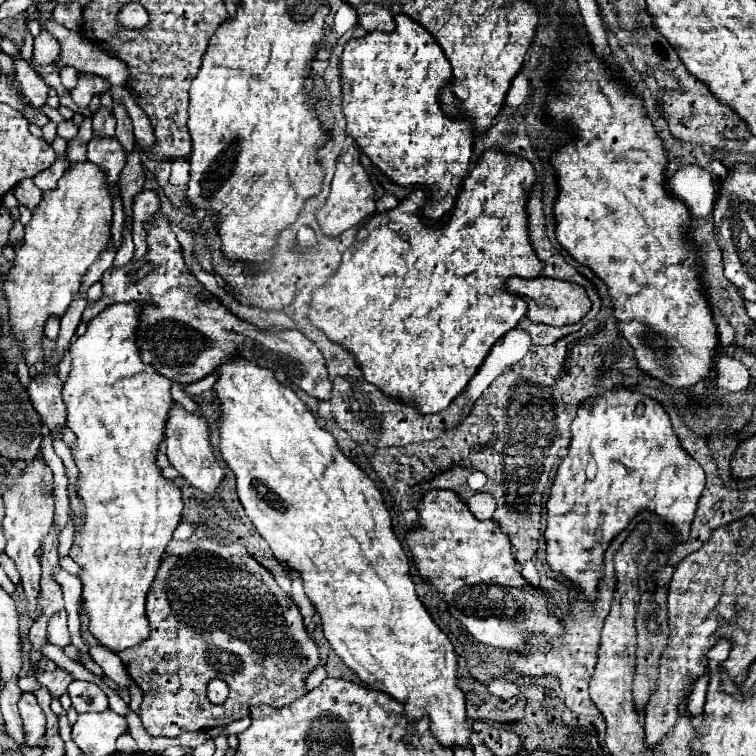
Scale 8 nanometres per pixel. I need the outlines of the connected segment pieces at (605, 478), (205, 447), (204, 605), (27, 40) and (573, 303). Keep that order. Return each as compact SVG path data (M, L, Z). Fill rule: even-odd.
M624 387L588 399L572 423L572 445L568 449L568 457L558 467L546 503L548 527L544 539L550 569L572 581L588 603L596 603L608 545L638 513L656 515L662 519L666 529L676 533L678 543L686 543L704 481L704 469L680 447L666 411L654 399L634 391L624 391Z
M178 403L172 405L170 417L168 417L168 423L166 423L166 455L168 455L170 465L192 487L202 489L208 495L212 495L218 489L218 485L220 485L220 481L224 477L224 471L222 471L220 463L216 461L216 455L212 453L208 425L206 425L206 419L200 413L190 413Z
M188 539L188 541L170 541L166 547L166 553L162 557L162 565L158 569L158 575L148 591L148 601L146 601L146 615L150 621L150 631L152 637L136 647L130 647L128 651L122 651L118 657L122 659L122 663L126 665L130 677L140 685L142 689L142 705L140 705L140 719L144 729L154 735L154 737L178 737L186 731L202 731L202 729L212 729L212 727L224 727L232 721L238 721L242 717L248 715L252 705L272 705L272 707L284 707L292 701L296 701L298 697L302 697L306 693L304 689L304 681L308 677L308 673L320 663L318 659L318 647L316 643L310 639L310 635L304 631L304 623L300 619L300 611L298 607L292 603L292 599L276 585L274 577L270 575L268 569L264 569L262 565L258 565L250 553L246 551L244 545L240 543L230 543L230 545L222 545L210 539ZM210 679L224 679L230 695L228 701L224 701L222 705L214 705L208 701L206 697L206 687L210 683Z
M27 30L24 35L24 43L20 47L20 53L21 53L21 57L24 60L26 60L28 63L31 62L33 56L33 42L34 42L34 37Z
M510 277L504 283L504 289L508 293L522 297L528 303L528 319L534 323L556 325L556 327L572 325L572 323L578 323L590 311L590 299L586 297L584 287L580 287L578 283L558 281L558 279L548 279L548 277L534 277L534 279Z

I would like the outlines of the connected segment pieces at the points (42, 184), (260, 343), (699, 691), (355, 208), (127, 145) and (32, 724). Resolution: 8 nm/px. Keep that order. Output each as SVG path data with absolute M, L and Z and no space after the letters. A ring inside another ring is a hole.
M64 157L64 159L56 159L56 163L54 163L54 167L50 167L50 171L46 171L46 173L40 173L40 175L36 175L34 177L34 183L42 189L42 191L50 191L50 189L54 189L56 185L58 185L58 179L64 175L64 171L66 171L66 167L70 165L70 161Z
M156 213L154 221L148 221L144 227L148 241L144 265L152 265L152 269L142 279L132 279L130 273L138 271L142 263L110 267L102 275L104 293L100 301L86 305L82 313L82 323L90 323L96 315L100 315L106 307L114 303L142 303L142 309L138 311L140 323L136 329L140 357L144 363L156 367L156 371L168 377L170 381L180 385L196 383L210 375L222 361L232 359L236 355L244 355L246 359L258 361L260 367L268 367L274 371L280 367L288 375L288 381L300 387L304 393L318 401L330 401L332 381L328 377L324 357L308 337L304 337L298 329L260 329L236 317L228 307L224 307L216 299L198 299L198 293L206 293L206 289L190 273L170 221L162 213Z
M708 674L700 677L693 685L688 699L687 709L693 715L694 719L698 721L702 719L709 680L710 677Z
M350 147L348 151L354 157L354 161L350 165L338 161L336 173L334 173L334 179L332 179L332 187L330 187L330 195L326 199L326 205L322 209L318 209L318 215L316 215L318 217L318 223L322 227L322 233L328 235L328 237L342 235L346 229L350 229L354 225L360 225L366 217L374 215L374 211L376 211L374 187L372 187L366 171L362 169L362 165L358 161L360 151L356 147Z
M114 103L114 117L118 121L114 137L120 141L120 145L124 147L124 151L130 153L134 149L134 133L132 133L132 121L130 121L124 105Z
M22 693L20 701L18 701L18 709L20 709L20 717L24 721L24 731L28 735L28 745L36 747L40 737L46 731L44 711L40 709L40 705L32 693Z

